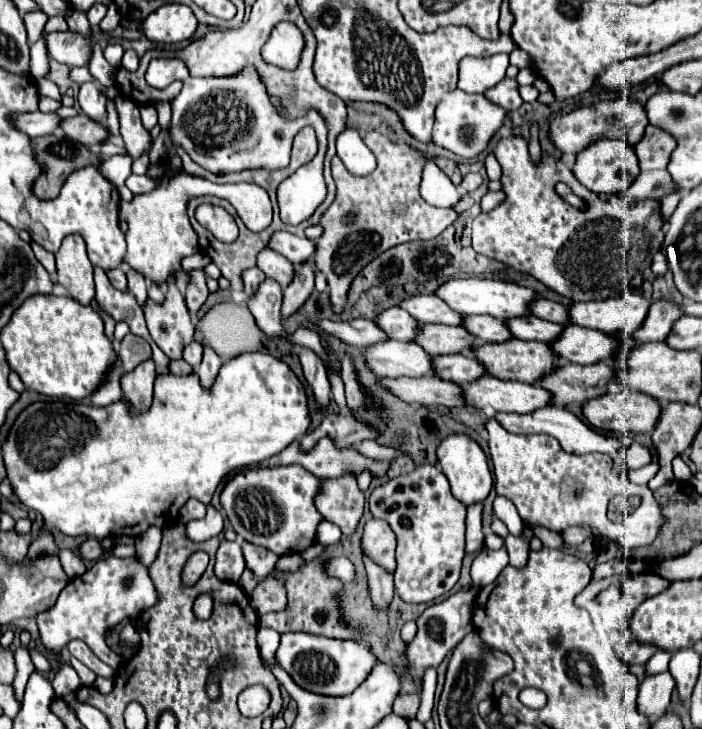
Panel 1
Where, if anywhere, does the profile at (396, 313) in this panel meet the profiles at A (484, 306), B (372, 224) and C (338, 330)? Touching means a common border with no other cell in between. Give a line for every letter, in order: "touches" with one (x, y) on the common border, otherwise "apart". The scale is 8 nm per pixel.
A: apart
B: apart
C: touches (381, 328)

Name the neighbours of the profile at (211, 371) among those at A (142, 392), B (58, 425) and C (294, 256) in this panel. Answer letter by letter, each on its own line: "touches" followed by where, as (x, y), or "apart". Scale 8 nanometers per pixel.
A: apart
B: touches (215, 379)
C: apart

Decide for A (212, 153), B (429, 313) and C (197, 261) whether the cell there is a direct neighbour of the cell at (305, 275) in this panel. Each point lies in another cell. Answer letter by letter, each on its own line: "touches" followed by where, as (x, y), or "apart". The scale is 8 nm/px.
A: apart
B: apart
C: apart

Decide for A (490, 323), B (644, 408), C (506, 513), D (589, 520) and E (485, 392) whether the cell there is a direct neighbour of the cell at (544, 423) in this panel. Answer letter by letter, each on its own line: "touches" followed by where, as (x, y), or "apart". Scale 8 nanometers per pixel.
A: apart
B: touches (597, 429)
C: apart
D: touches (550, 436)
E: touches (523, 414)

